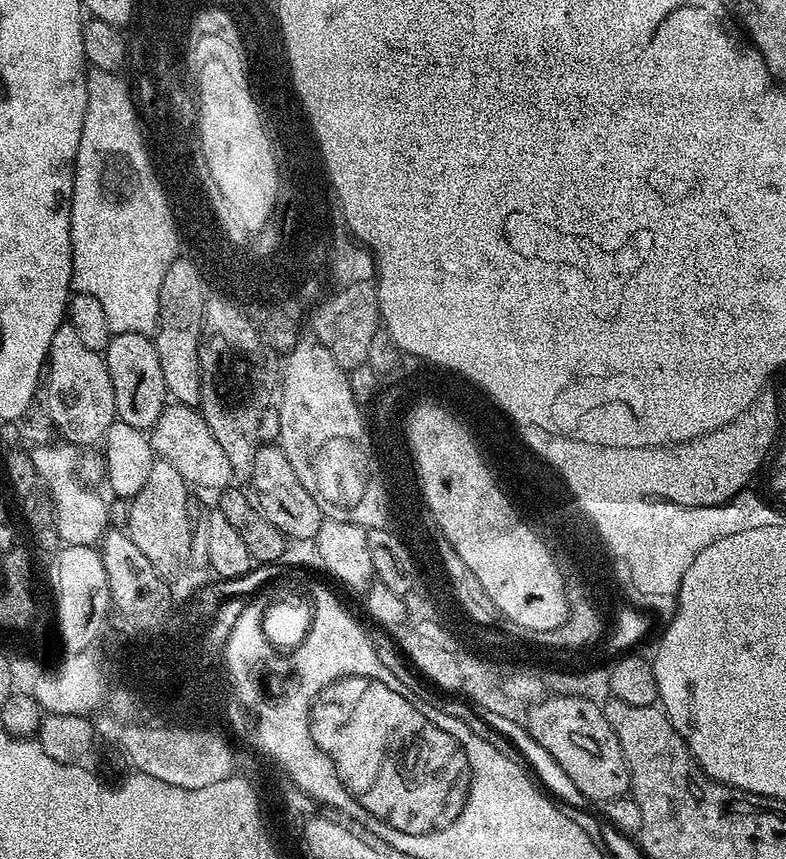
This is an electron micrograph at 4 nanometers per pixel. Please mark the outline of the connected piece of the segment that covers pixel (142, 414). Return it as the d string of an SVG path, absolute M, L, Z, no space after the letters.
M117 332L102 355L110 370L110 382L114 382L116 419L126 422L126 426L152 429L169 399L166 382L162 378L162 362L158 362L155 339L142 334Z

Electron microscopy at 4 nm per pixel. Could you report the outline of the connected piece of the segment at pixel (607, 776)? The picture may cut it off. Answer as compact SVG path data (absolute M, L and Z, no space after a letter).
M567 694L549 695L529 712L526 727L534 741L562 766L567 777L578 786L585 801L607 802L629 795L632 775L622 754L618 734L610 722L606 722L603 707L595 699Z

